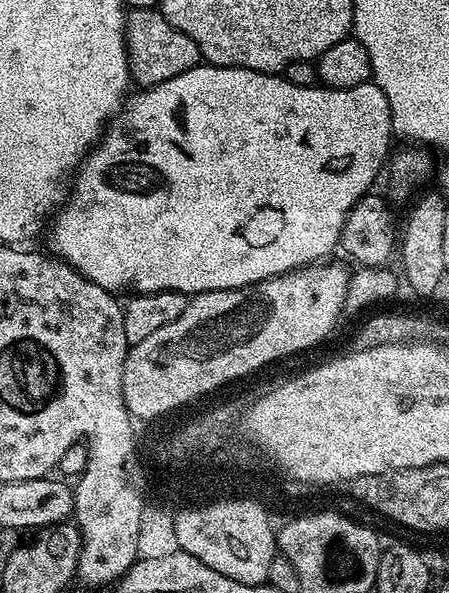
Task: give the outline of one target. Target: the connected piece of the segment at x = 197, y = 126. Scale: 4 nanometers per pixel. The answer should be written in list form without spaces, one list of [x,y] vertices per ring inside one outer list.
[[[204,62],[197,65],[196,68],[187,70],[167,82],[159,82],[153,88],[146,88],[138,91],[138,96],[130,95],[122,111],[118,112],[112,120],[109,121],[102,137],[94,144],[93,149],[89,151],[88,156],[81,161],[80,168],[77,169],[71,180],[71,198],[66,199],[65,203],[57,209],[55,219],[52,221],[53,233],[49,236],[49,244],[52,255],[62,259],[69,264],[79,274],[83,274],[95,286],[103,286],[103,290],[114,294],[140,294],[142,292],[184,292],[186,294],[196,294],[199,292],[214,292],[215,290],[235,290],[236,288],[246,288],[252,284],[263,282],[272,276],[284,276],[286,272],[295,272],[299,268],[316,265],[324,261],[333,251],[338,251],[341,243],[341,231],[345,225],[345,219],[349,217],[353,207],[361,201],[361,197],[370,191],[373,179],[386,167],[390,159],[389,140],[394,139],[393,123],[391,122],[391,110],[387,106],[387,98],[383,90],[372,82],[356,84],[353,88],[326,88],[324,86],[295,86],[285,80],[284,75],[271,72],[256,72],[246,68],[219,68],[216,64],[206,64]]]

